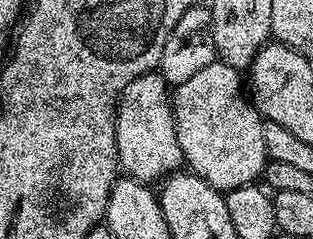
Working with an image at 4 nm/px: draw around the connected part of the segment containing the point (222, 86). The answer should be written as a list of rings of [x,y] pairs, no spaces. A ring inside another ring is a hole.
[[[217,59],[186,79],[186,83],[175,86],[171,94],[184,165],[225,195],[231,189],[259,182],[268,161],[262,139],[264,121],[246,96],[245,86],[240,86],[240,77],[237,69]]]

